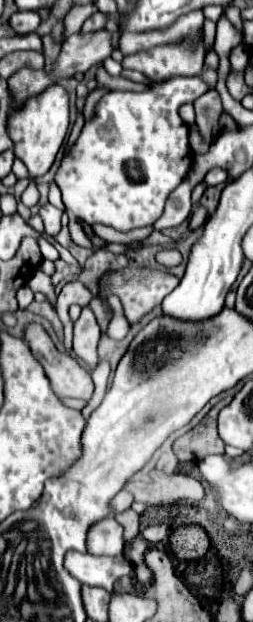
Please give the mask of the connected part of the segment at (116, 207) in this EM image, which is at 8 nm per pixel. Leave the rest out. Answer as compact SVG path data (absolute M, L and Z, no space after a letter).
M173 76L153 84L145 92L111 90L103 94L95 106L95 116L85 122L79 140L63 158L55 174L67 216L73 220L81 218L91 226L111 226L119 232L153 226L163 216L167 196L187 178L193 164L193 152L187 140L189 126L181 120L179 108L187 102L195 102L205 92L209 92L209 84L199 76Z

